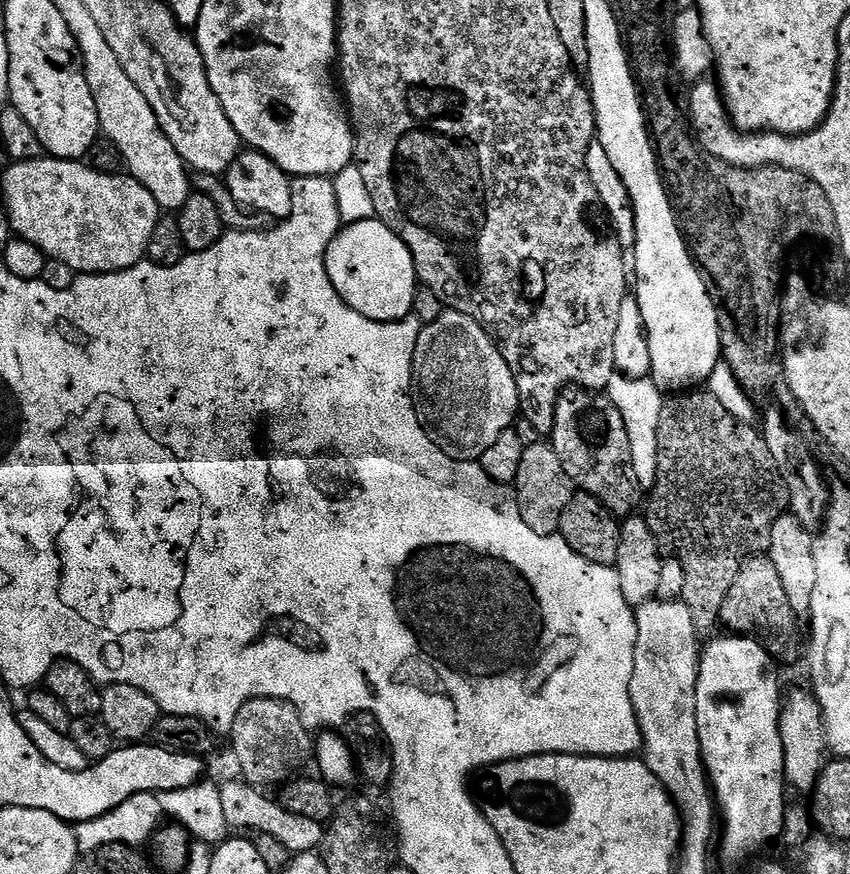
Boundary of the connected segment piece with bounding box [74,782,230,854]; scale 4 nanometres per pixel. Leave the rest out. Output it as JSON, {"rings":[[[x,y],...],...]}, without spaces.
{"rings":[[[197,782],[173,792],[161,792],[159,796],[153,792],[138,794],[122,802],[122,806],[110,810],[105,816],[93,820],[81,820],[74,828],[76,845],[84,854],[94,851],[95,848],[114,844],[141,847],[140,844],[145,845],[155,835],[155,831],[161,825],[160,816],[164,811],[169,821],[177,822],[188,830],[188,835],[193,841],[219,846],[230,836],[226,813],[222,807],[222,794],[215,783],[213,785],[204,783]]]}

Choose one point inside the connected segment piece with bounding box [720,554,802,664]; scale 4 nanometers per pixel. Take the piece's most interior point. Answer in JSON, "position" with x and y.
{"position":[757,602]}

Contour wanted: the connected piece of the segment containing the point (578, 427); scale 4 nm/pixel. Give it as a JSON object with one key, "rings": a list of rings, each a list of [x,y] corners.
{"rings":[[[569,386],[560,394],[556,403],[554,430],[550,437],[552,449],[558,454],[562,466],[566,466],[566,474],[570,474],[573,485],[579,491],[589,492],[606,510],[610,510],[617,518],[627,518],[641,507],[642,489],[638,482],[638,474],[634,474],[634,457],[630,455],[630,434],[626,434],[626,422],[622,422],[622,414],[608,399],[607,395],[597,394],[587,388]]]}

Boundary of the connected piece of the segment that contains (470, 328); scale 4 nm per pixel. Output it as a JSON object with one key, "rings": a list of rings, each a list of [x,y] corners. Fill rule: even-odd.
{"rings":[[[445,310],[435,322],[421,327],[418,346],[414,346],[412,390],[420,424],[430,439],[452,460],[479,461],[480,456],[498,442],[498,437],[513,427],[520,410],[516,373],[510,370],[506,358],[502,358],[499,343],[477,320],[451,310]]]}

